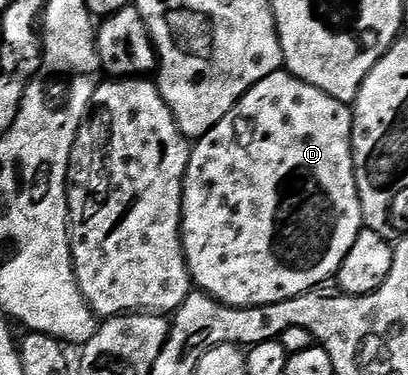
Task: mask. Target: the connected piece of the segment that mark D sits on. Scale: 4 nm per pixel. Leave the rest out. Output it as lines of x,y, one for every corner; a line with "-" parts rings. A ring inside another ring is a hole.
282,69
263,77
263,81
255,84
229,110
227,117
223,117
219,125
215,125
202,139
192,144
183,189
181,240
185,246
185,260
194,284
221,303
232,307
271,305
328,284
325,282
328,279
330,282
336,276
339,265
343,265
343,257
351,253
351,245
355,245
355,237
359,237
362,229
361,202
353,168
353,112
350,104
340,103
335,97
323,93
323,89
315,89
315,85
290,75
288,71

